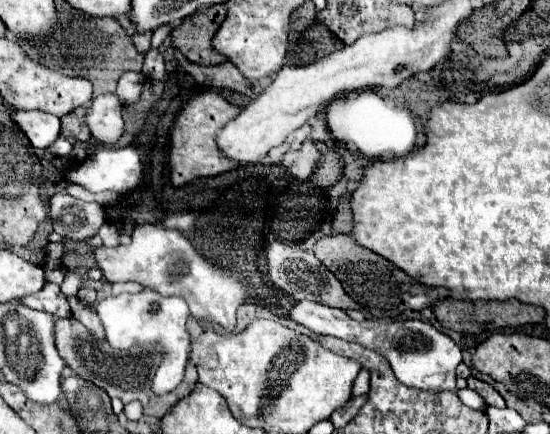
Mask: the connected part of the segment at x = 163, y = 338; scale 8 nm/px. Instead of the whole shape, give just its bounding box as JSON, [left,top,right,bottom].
[96,288,190,396]

